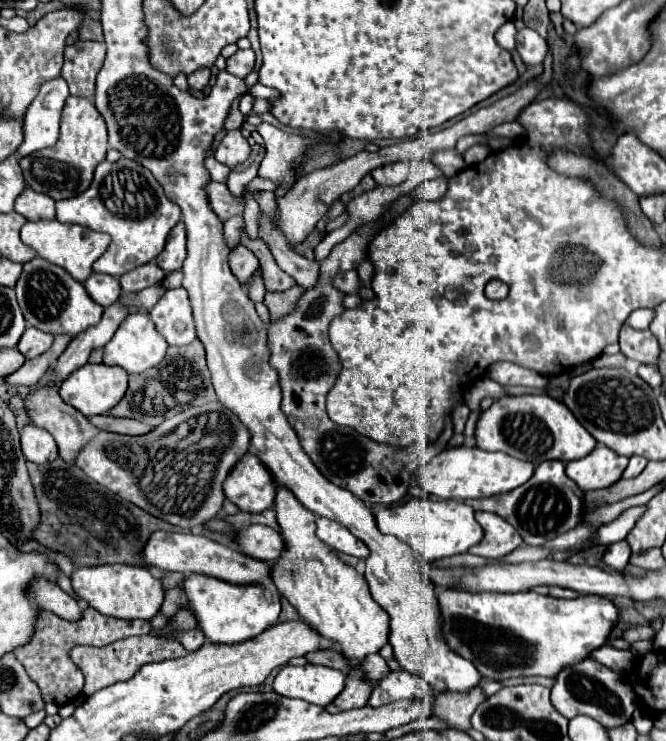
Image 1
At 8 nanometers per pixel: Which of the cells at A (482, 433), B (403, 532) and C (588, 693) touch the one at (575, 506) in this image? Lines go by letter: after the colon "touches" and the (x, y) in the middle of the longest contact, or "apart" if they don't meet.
A: touches (551, 459)
B: touches (470, 506)
C: apart

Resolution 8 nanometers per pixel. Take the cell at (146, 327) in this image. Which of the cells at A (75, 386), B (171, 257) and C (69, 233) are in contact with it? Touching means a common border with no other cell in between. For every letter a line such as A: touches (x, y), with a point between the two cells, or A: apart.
A: touches (116, 366)
B: apart
C: apart

